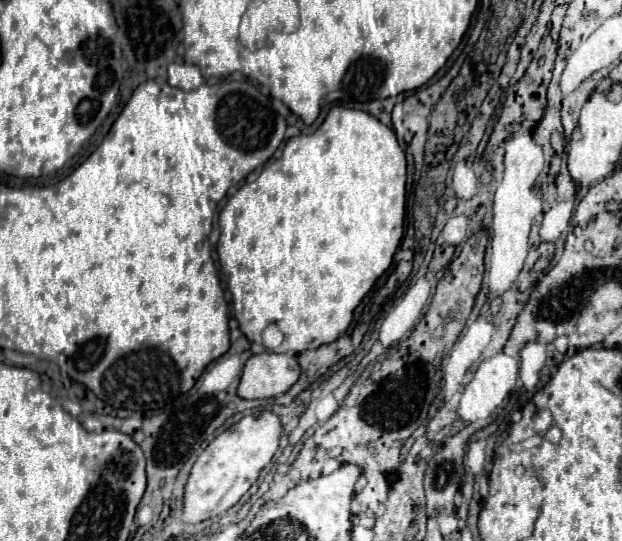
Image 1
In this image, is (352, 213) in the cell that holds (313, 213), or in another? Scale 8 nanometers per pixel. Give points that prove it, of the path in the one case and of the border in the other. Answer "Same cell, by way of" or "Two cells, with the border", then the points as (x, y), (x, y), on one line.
Same cell, by way of (333, 216)

